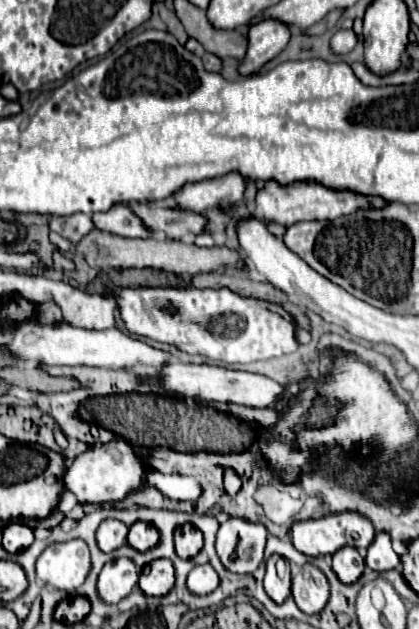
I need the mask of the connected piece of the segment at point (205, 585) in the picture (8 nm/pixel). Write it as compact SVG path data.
M209 563L197 565L187 577L187 587L195 595L207 595L219 587L219 575Z

